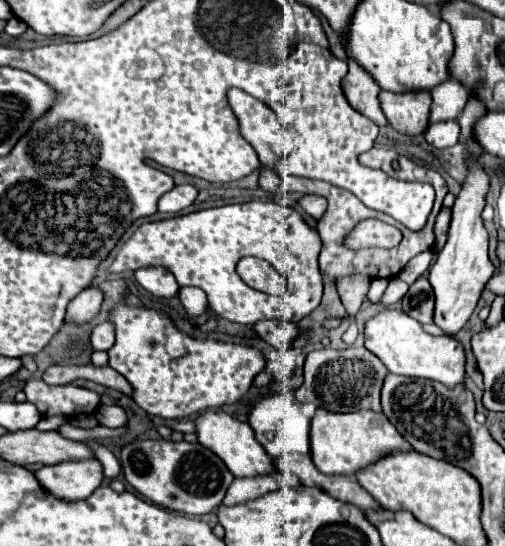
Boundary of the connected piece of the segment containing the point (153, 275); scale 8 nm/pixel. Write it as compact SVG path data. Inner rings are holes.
M158 266L142 268L142 270L136 270L134 274L136 274L138 284L156 298L174 298L180 290L174 276L164 268L158 268Z

